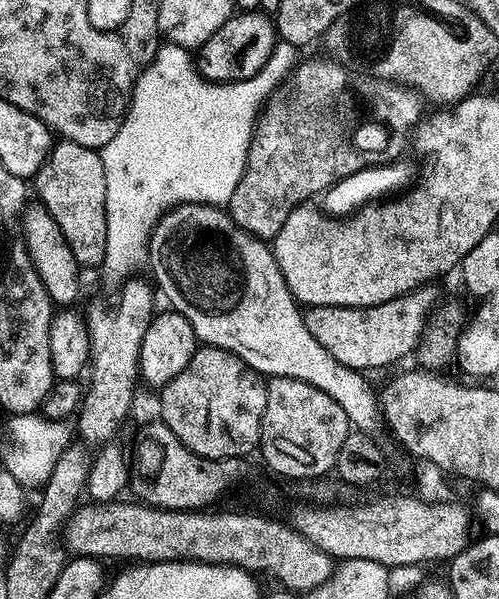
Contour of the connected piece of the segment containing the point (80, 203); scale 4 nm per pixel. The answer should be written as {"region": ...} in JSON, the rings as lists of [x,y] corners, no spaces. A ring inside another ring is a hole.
{"region":[[[70,140],[54,143],[35,183],[36,199],[59,222],[59,230],[63,230],[78,265],[82,269],[100,269],[107,254],[107,174],[103,174],[100,151]]]}

